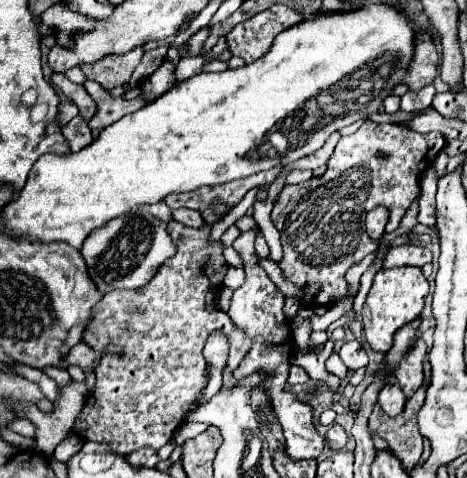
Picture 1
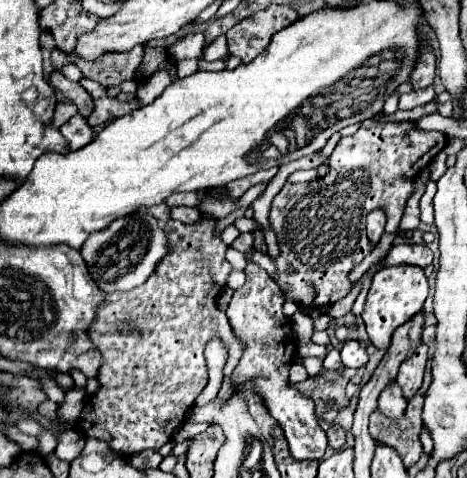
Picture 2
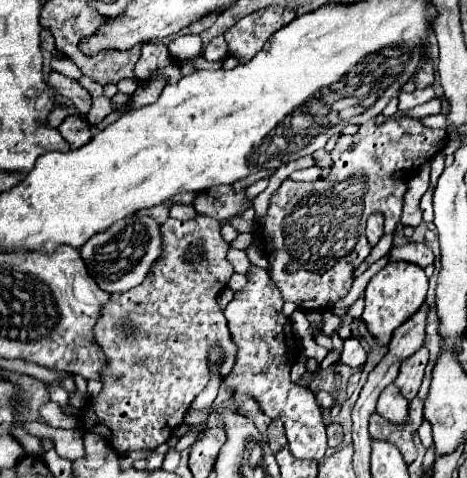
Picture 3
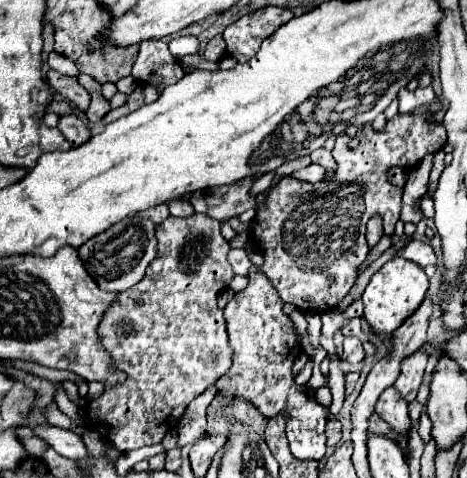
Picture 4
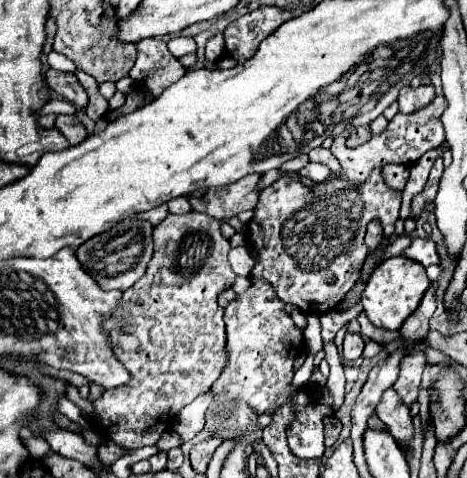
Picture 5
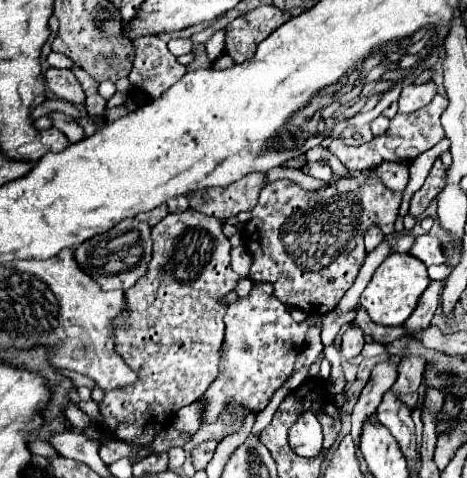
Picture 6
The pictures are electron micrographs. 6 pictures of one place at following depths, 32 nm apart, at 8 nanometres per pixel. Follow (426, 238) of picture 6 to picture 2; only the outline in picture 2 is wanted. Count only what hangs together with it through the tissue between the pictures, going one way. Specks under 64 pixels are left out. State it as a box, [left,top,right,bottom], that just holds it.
[384,244,432,266]

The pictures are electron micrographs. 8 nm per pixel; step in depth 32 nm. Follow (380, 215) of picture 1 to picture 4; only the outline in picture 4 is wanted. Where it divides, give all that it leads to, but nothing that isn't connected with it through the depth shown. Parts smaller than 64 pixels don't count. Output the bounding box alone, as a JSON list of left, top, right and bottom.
[366,216,382,246]

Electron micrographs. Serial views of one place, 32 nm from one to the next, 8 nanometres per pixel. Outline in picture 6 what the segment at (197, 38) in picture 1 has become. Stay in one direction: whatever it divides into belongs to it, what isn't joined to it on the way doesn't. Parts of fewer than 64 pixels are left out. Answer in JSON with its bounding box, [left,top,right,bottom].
[168,38,192,56]

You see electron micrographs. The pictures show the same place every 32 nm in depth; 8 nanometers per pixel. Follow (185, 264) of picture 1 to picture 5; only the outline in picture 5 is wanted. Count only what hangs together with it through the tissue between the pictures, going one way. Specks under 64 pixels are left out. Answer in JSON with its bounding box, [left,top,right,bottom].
[92,212,236,450]

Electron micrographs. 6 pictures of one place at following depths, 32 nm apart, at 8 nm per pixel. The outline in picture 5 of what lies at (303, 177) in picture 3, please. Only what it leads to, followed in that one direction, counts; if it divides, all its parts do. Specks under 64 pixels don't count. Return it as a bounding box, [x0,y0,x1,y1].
[298,162,330,182]

